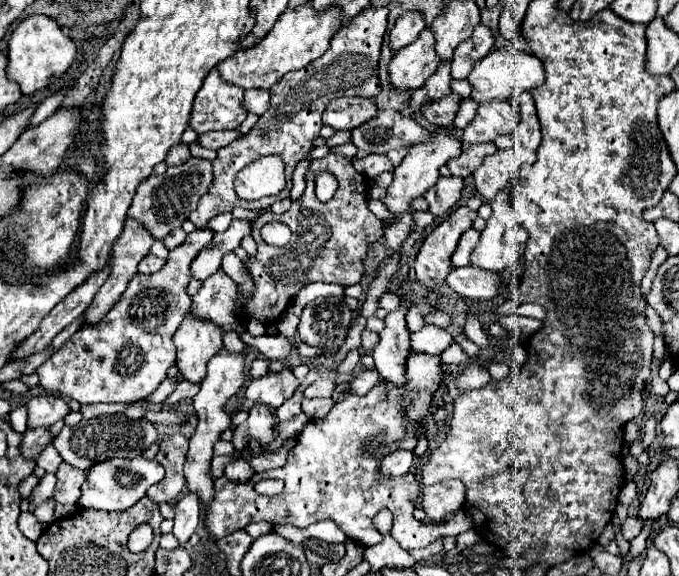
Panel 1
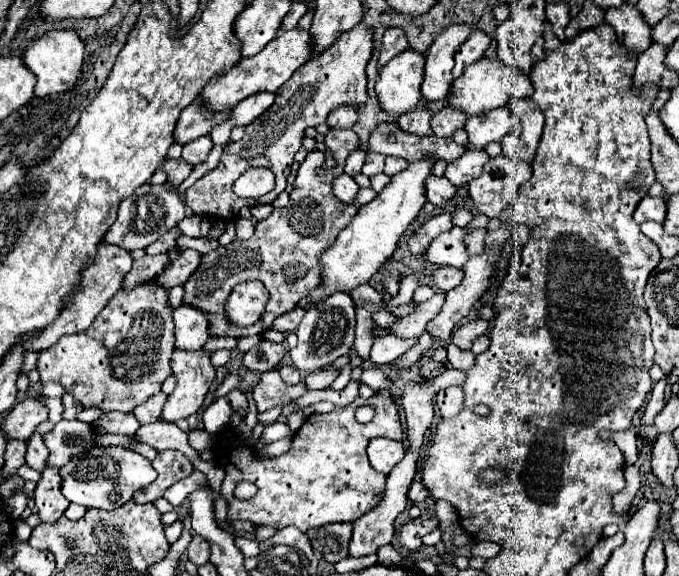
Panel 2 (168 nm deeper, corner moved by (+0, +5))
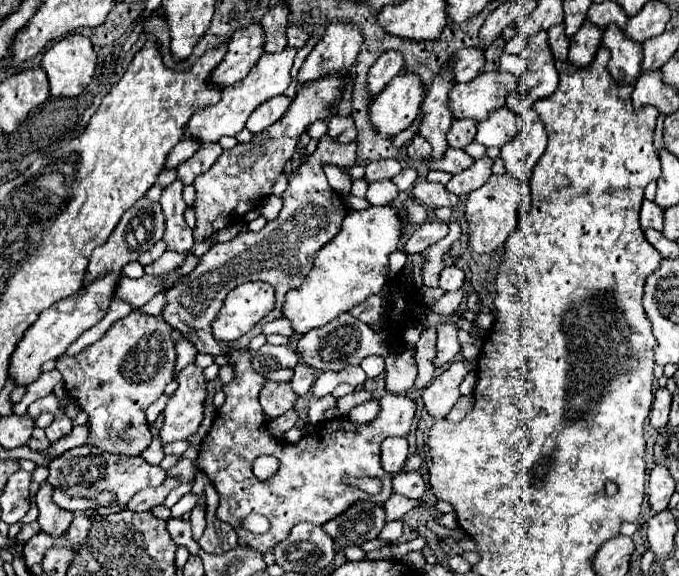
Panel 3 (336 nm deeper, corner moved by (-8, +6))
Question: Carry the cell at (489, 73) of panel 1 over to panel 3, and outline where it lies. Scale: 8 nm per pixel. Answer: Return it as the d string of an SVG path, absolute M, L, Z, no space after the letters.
M480 72L466 84L454 84L448 94L448 110L456 120L486 120L490 112L504 106L504 100L518 88L518 82L508 72Z

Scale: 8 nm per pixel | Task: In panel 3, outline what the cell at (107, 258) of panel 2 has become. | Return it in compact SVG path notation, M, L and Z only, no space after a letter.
M122 274L106 276L102 280L94 280L94 284L86 286L84 290L76 292L74 296L54 304L54 308L48 308L46 312L42 312L42 316L36 320L36 324L28 328L26 336L20 340L20 344L16 346L16 350L10 358L8 376L12 378L14 386L28 386L28 384L36 382L42 374L42 364L46 360L60 358L66 352L66 348L74 340L80 338L82 332L86 332L88 328L92 328L94 324L98 324L106 316L106 310L112 302L114 284L118 282L118 278L122 278Z

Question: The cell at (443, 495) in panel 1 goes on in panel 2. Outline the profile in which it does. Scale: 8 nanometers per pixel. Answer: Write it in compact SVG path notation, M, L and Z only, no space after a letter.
M414 481L412 485L410 485L410 491L408 491L408 497L410 497L410 501L412 503L416 503L416 505L422 505L426 499L428 499L428 495L430 495L430 491L420 483L420 481Z

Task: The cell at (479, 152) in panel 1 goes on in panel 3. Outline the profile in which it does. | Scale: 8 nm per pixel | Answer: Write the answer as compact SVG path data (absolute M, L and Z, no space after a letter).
M484 156L484 158L476 160L468 170L454 174L452 180L446 184L446 190L456 196L468 196L472 190L476 190L488 182L488 178L492 176L490 168L492 168L492 158Z

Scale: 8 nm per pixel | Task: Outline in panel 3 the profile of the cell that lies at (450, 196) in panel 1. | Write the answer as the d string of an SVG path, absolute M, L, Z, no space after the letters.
M418 182L412 188L412 196L416 200L420 200L420 204L428 206L428 208L442 208L442 206L454 206L458 202L458 196L448 194L444 190L444 186L440 184L432 184L432 182Z

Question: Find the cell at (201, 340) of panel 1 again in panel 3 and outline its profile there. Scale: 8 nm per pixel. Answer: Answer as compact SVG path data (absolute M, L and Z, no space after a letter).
M188 364L178 374L178 390L164 408L164 422L158 430L162 444L186 440L196 434L202 422L202 402L206 400L206 380L202 368Z

